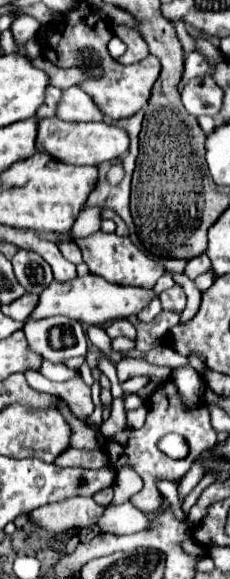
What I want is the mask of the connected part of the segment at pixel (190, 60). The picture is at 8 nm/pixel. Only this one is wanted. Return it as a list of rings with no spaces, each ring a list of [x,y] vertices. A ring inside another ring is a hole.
[[[184,53],[184,73],[182,73],[182,83],[178,83],[178,91],[182,91],[182,87],[188,83],[190,77],[204,73],[208,73],[206,61],[196,53]]]

